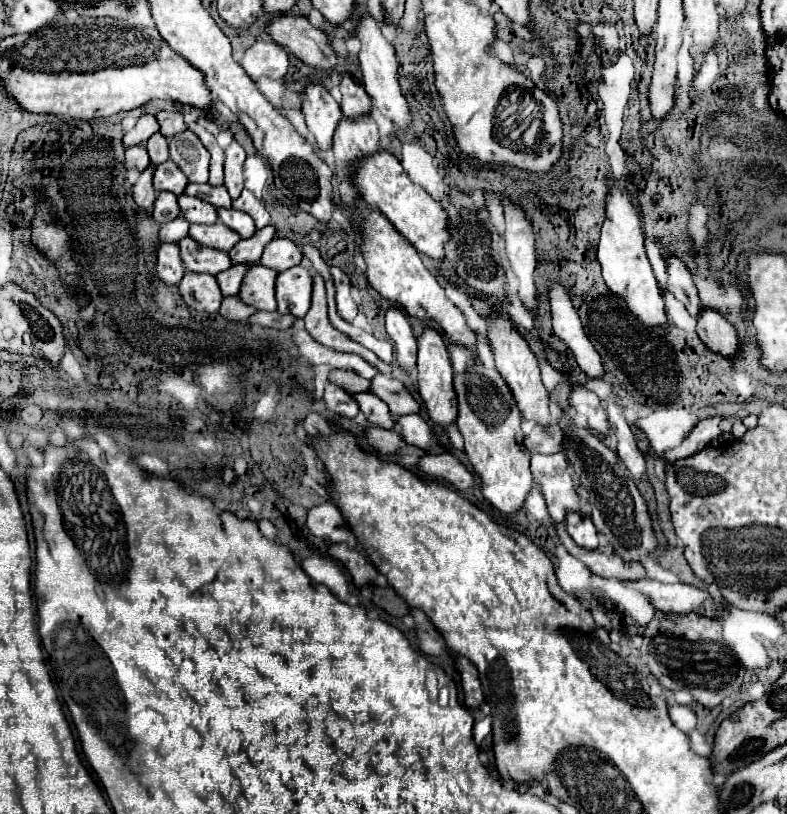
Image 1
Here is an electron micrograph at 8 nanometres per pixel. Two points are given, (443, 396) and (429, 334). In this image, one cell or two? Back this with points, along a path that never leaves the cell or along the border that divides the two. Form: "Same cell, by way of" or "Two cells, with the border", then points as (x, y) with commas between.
Same cell, by way of (434, 380), (425, 355)

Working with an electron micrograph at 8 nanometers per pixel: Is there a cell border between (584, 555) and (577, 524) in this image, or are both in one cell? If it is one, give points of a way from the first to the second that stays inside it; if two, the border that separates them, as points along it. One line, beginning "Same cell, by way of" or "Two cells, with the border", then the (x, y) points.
Two cells, with the border (565, 522), (567, 532), (570, 534), (573, 542), (577, 543), (577, 546), (589, 550), (597, 549), (599, 546)

